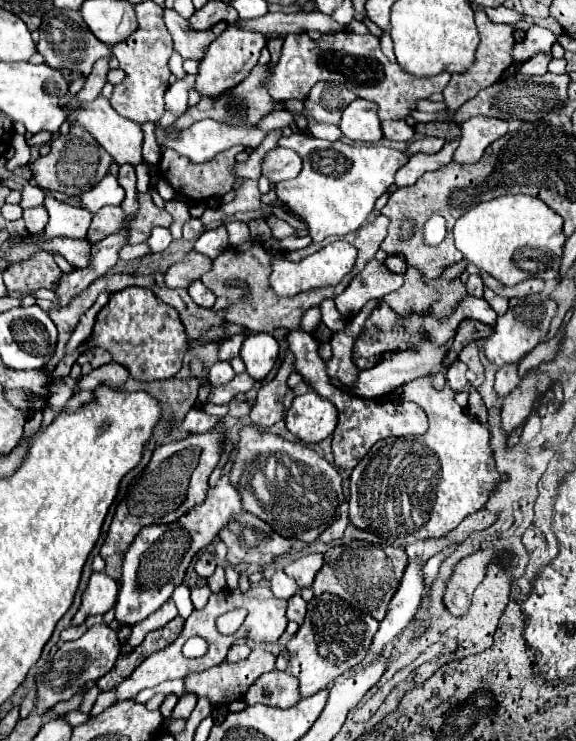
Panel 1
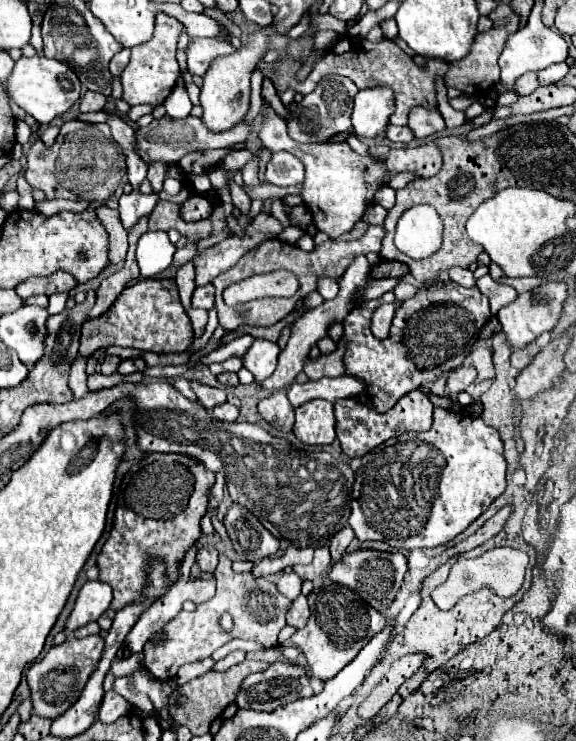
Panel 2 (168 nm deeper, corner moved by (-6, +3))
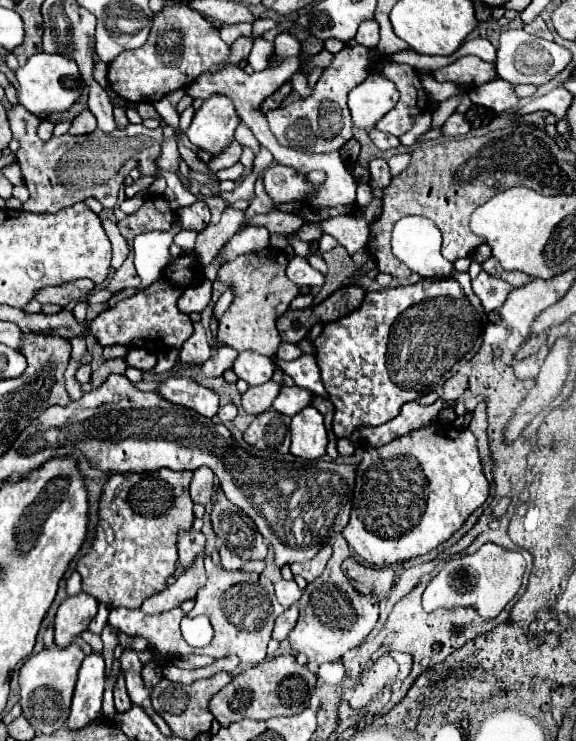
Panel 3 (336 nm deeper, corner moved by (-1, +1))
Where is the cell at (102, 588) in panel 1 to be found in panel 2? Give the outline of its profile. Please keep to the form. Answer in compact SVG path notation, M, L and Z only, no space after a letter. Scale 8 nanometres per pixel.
M88 580L74 604L74 610L66 622L66 632L74 632L92 620L98 620L112 602L112 588L102 580Z

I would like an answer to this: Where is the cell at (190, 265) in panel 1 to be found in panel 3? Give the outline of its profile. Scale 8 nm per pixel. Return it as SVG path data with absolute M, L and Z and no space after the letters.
M247 226L243 230L239 230L223 248L223 256L225 260L233 260L241 254L249 254L249 252L257 252L257 250L265 250L269 246L269 230L267 228L259 228L259 226Z

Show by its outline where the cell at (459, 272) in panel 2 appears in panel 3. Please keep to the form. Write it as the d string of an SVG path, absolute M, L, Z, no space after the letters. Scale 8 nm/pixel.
M405 216L393 228L393 254L421 278L449 278L453 264L441 256L441 232L435 222L421 216Z

